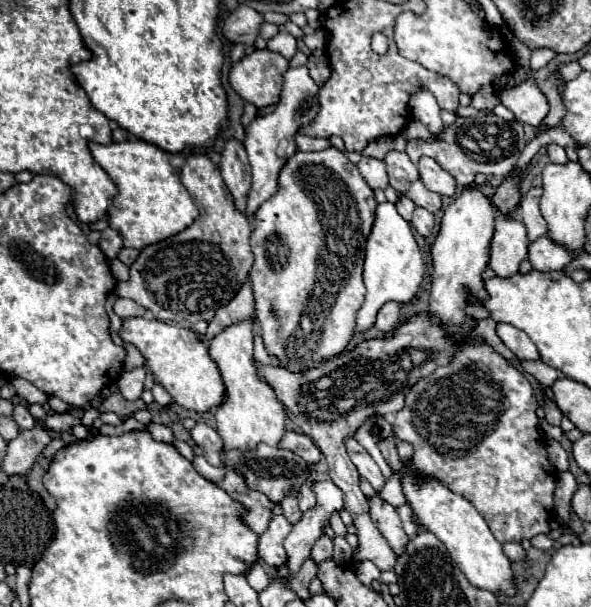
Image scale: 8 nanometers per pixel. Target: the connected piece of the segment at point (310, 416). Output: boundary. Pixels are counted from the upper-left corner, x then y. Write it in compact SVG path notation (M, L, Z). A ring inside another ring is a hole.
M417 313L415 317L407 319L401 323L393 333L381 337L381 339L365 339L361 341L353 351L343 353L343 365L337 365L337 357L325 359L313 369L305 369L301 373L293 373L283 367L271 367L271 365L261 365L257 363L259 377L265 379L277 393L277 399L283 403L287 417L305 433L309 435L315 445L321 449L329 463L329 477L331 481L343 491L343 501L345 509L351 513L353 523L357 527L357 539L359 547L355 549L353 557L357 561L373 561L379 571L391 571L395 565L397 555L393 549L389 549L389 543L385 537L379 533L377 525L373 523L369 515L369 505L367 497L359 489L359 473L357 467L351 463L345 447L343 447L343 437L353 435L361 421L367 421L369 417L381 415L393 415L403 409L405 395L409 389L421 379L433 373L441 365L449 365L453 361L453 353L461 349L461 341L477 341L481 337L487 345L493 345L493 351L501 353L507 361L515 361L523 367L523 371L531 373L543 387L553 385L557 379L563 377L561 371L545 365L543 361L521 361L511 349L503 345L503 341L495 335L495 321L493 319L481 319L485 323L487 333L477 333L477 321L473 327L473 333L469 335L455 335L449 331L449 325L435 325L431 323L431 313Z

